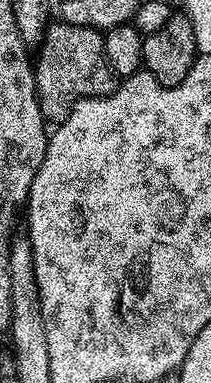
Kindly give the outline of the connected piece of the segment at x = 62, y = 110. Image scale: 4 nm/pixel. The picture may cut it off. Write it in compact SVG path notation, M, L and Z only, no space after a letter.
M60 20L45 29L45 38L35 54L35 77L37 103L41 106L41 115L49 124L67 120L73 105L81 99L108 98L119 85L117 75L105 59L102 31Z

